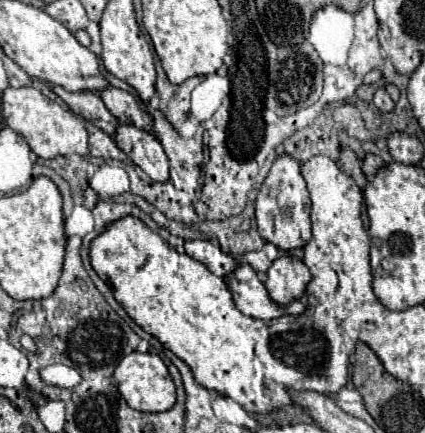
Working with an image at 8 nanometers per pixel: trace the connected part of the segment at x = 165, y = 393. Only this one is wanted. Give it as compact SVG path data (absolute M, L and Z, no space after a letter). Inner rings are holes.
M132 351L130 355L126 355L120 361L120 365L114 371L114 377L118 383L120 395L126 399L126 403L132 409L148 411L148 413L160 413L160 411L168 411L176 403L176 397L174 397L176 387L174 387L174 381L170 377L170 371L168 371L168 367L160 355Z

